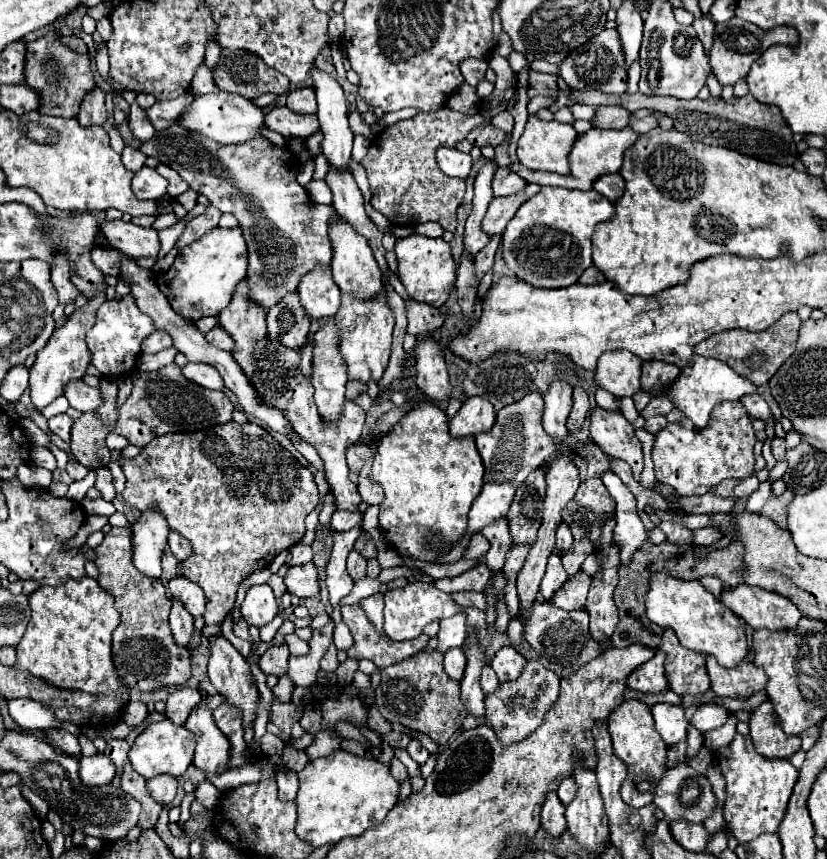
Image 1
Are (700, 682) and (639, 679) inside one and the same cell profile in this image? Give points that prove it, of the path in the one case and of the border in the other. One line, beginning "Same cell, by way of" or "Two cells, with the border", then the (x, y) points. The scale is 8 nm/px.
Two cells, with the border (658, 649), (660, 649), (665, 654), (665, 675), (666, 680), (668, 681), (669, 688)

